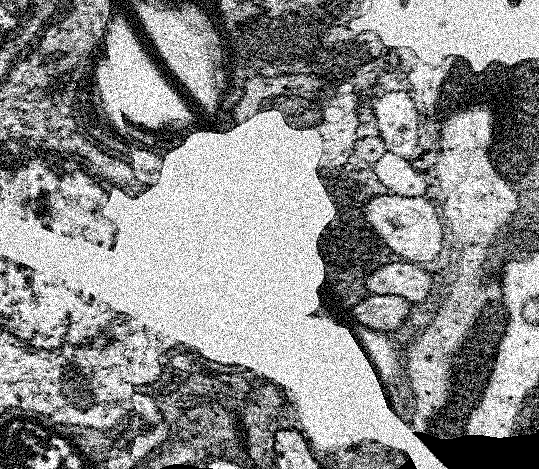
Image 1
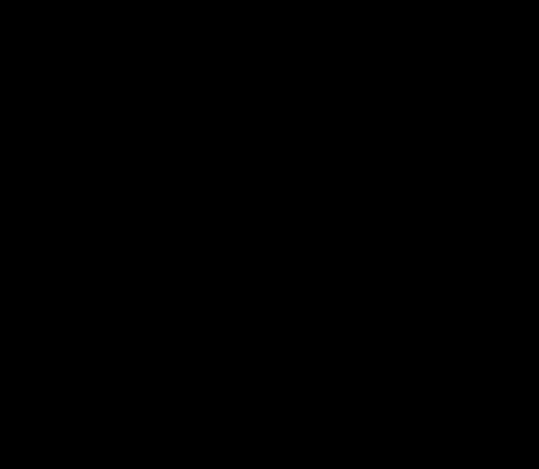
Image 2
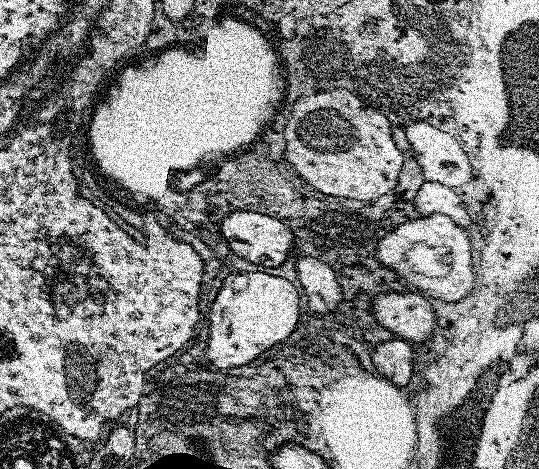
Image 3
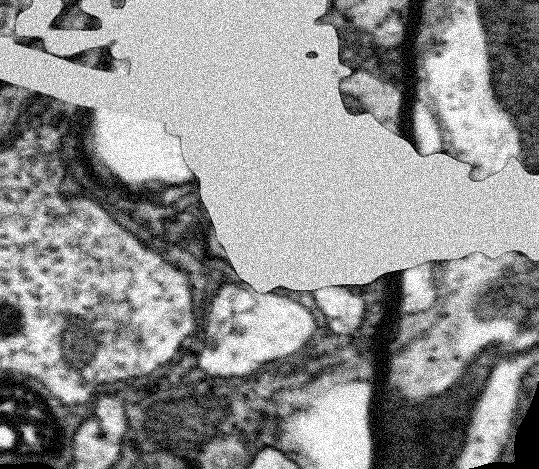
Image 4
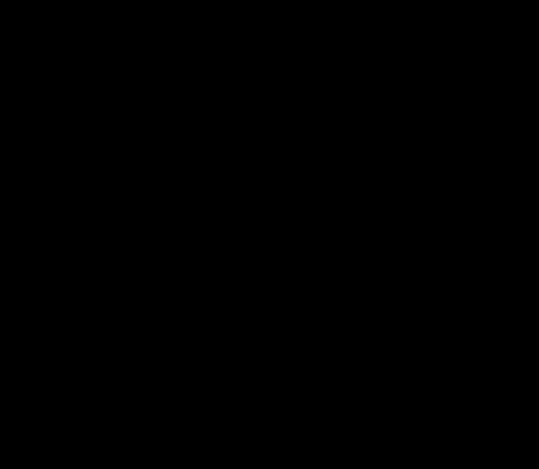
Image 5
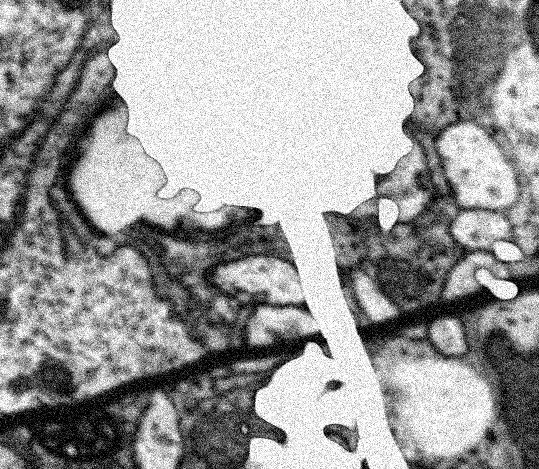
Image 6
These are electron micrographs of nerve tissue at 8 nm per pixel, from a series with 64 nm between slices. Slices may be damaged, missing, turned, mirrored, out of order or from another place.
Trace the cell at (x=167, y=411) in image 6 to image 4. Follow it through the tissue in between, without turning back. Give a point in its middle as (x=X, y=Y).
(x=98, y=444)

